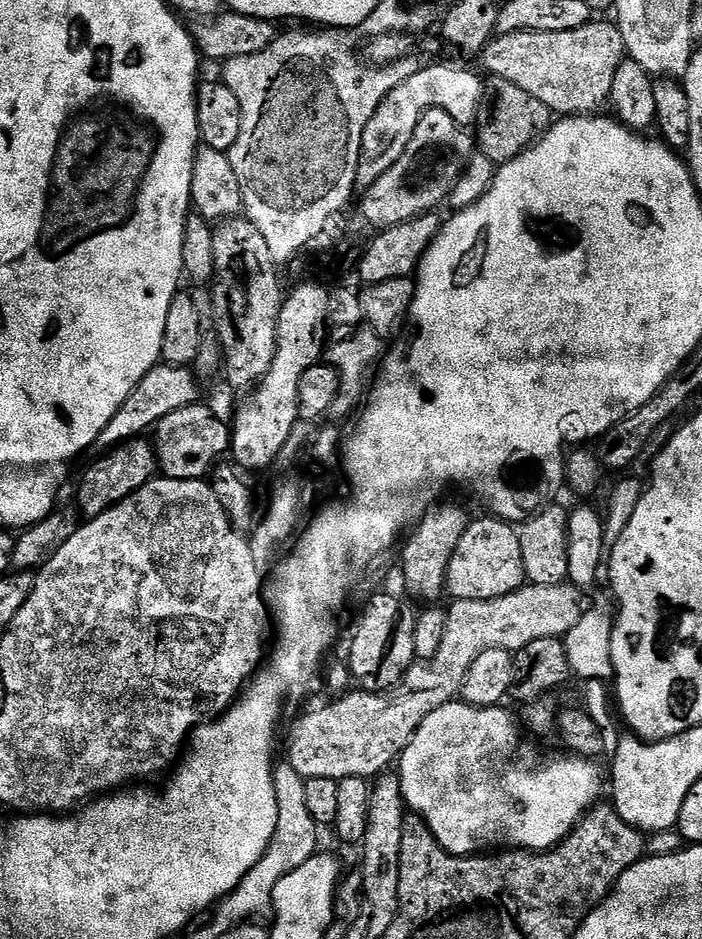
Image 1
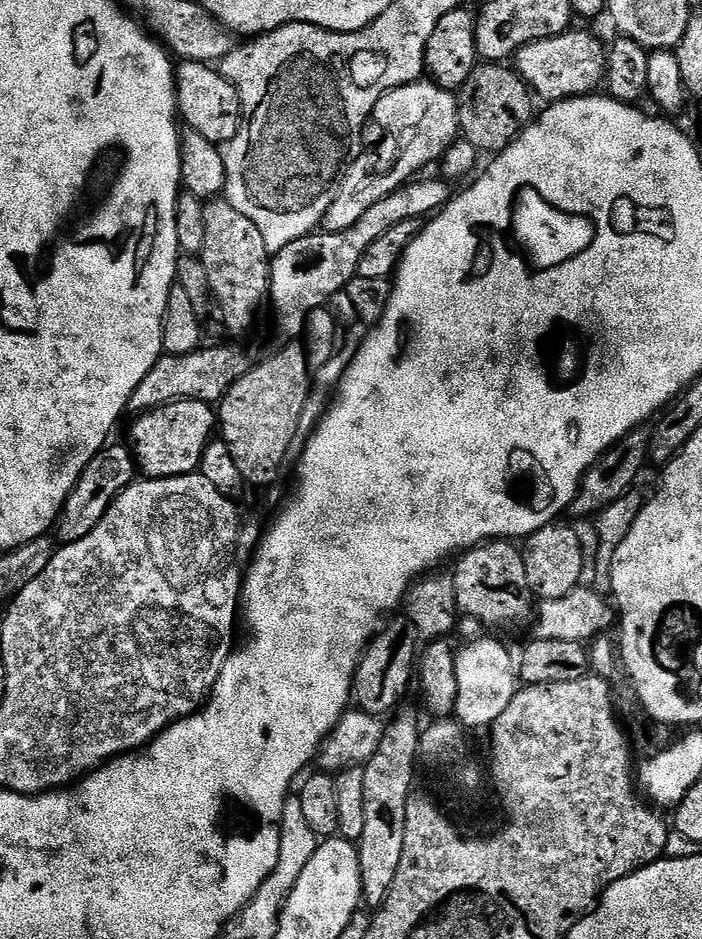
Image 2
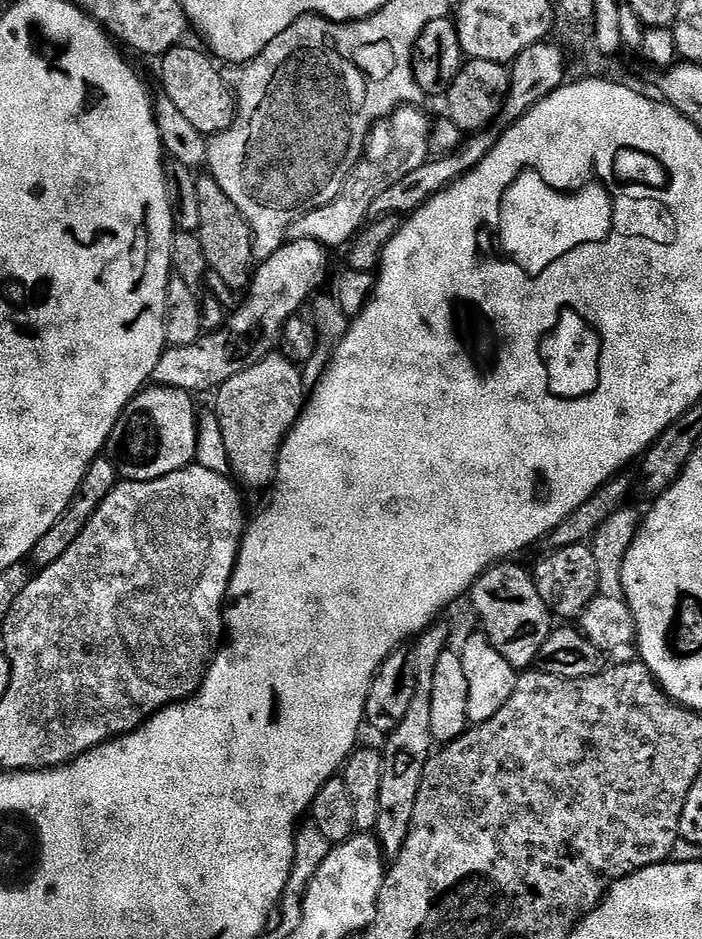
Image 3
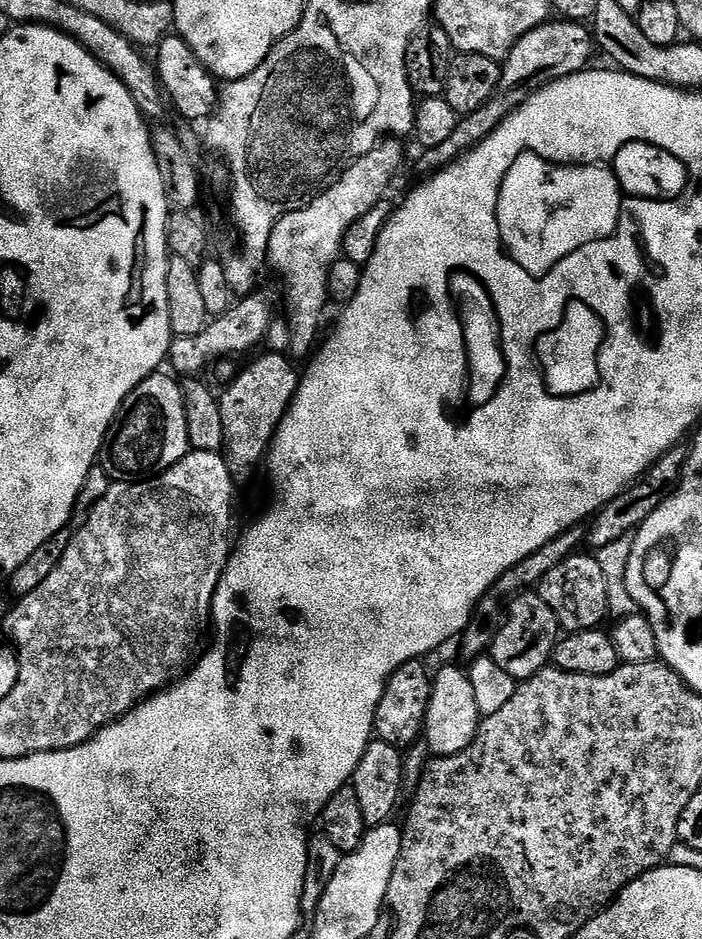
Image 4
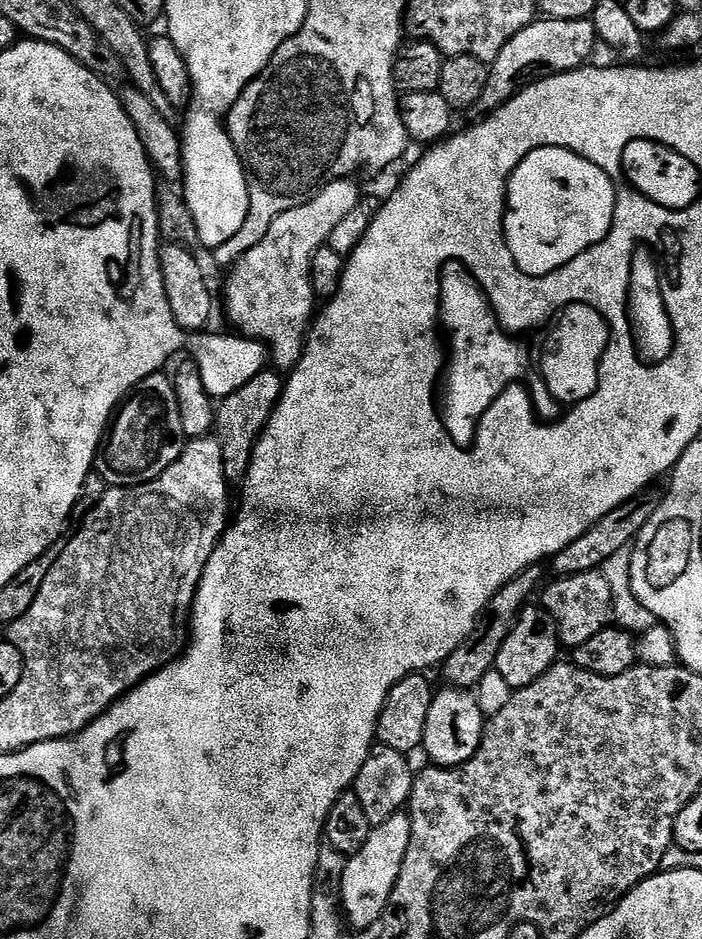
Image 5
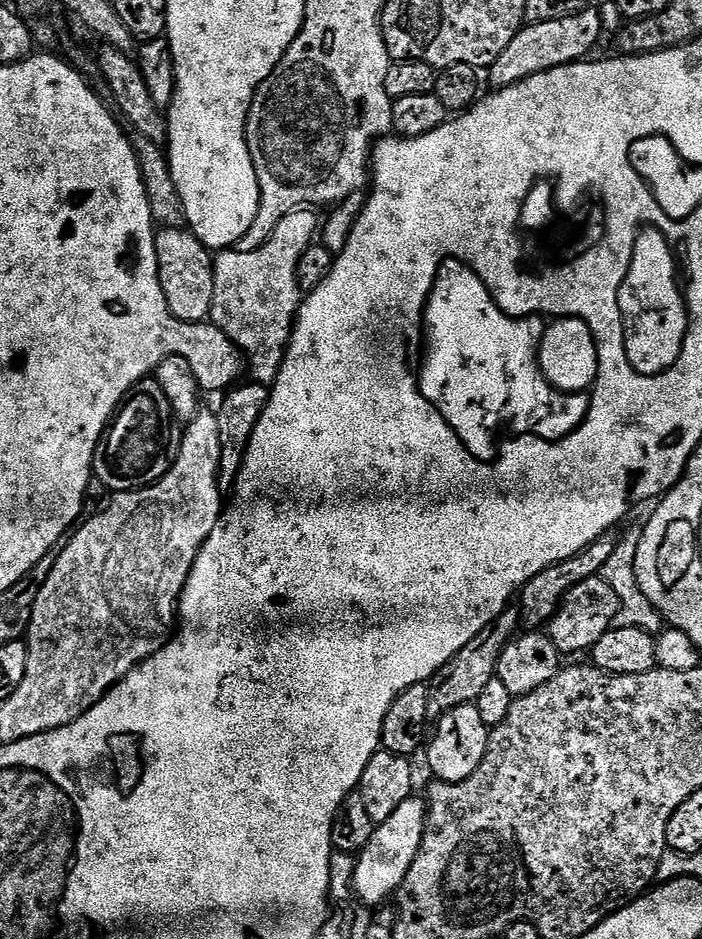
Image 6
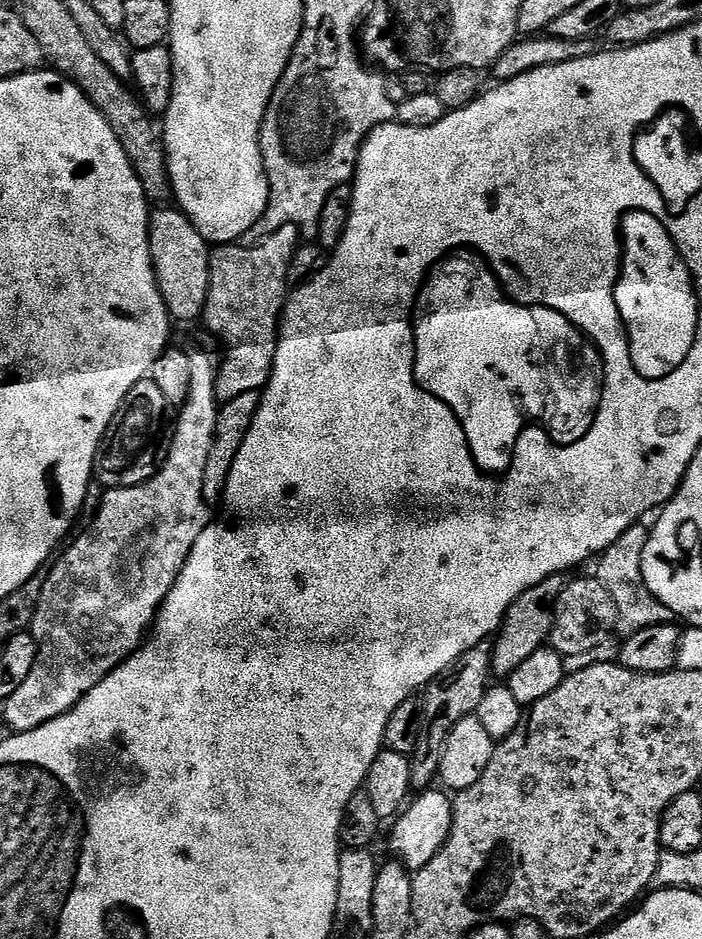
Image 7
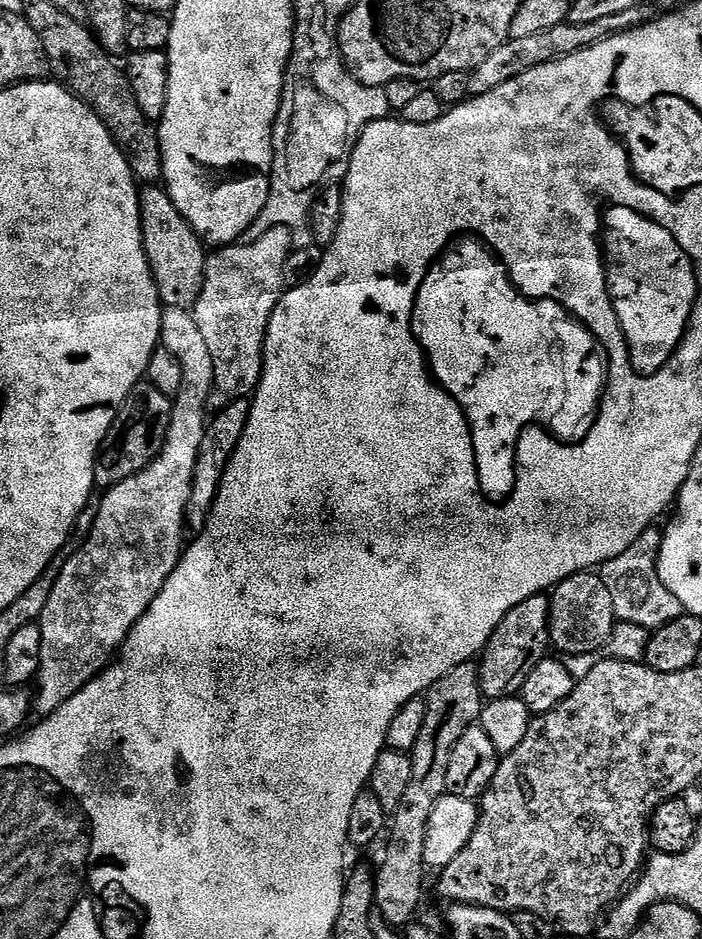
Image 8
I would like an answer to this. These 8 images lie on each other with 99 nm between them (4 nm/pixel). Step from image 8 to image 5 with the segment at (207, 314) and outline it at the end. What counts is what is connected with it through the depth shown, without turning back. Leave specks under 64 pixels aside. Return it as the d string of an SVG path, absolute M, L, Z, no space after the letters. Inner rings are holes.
M352 178L335 180L330 182L314 198L310 198L302 206L294 206L294 210L286 210L266 230L266 238L258 242L231 269L228 276L228 285L224 292L228 297L224 300L224 308L228 311L228 320L233 324L235 331L241 336L249 336L252 340L261 340L268 347L270 364L275 371L287 374L298 366L298 362L304 353L304 341L308 339L308 333L317 315L318 297L312 285L312 259L314 254L318 254L320 248L325 247L334 234L334 226L358 206L362 198L362 191L356 185L357 181Z

